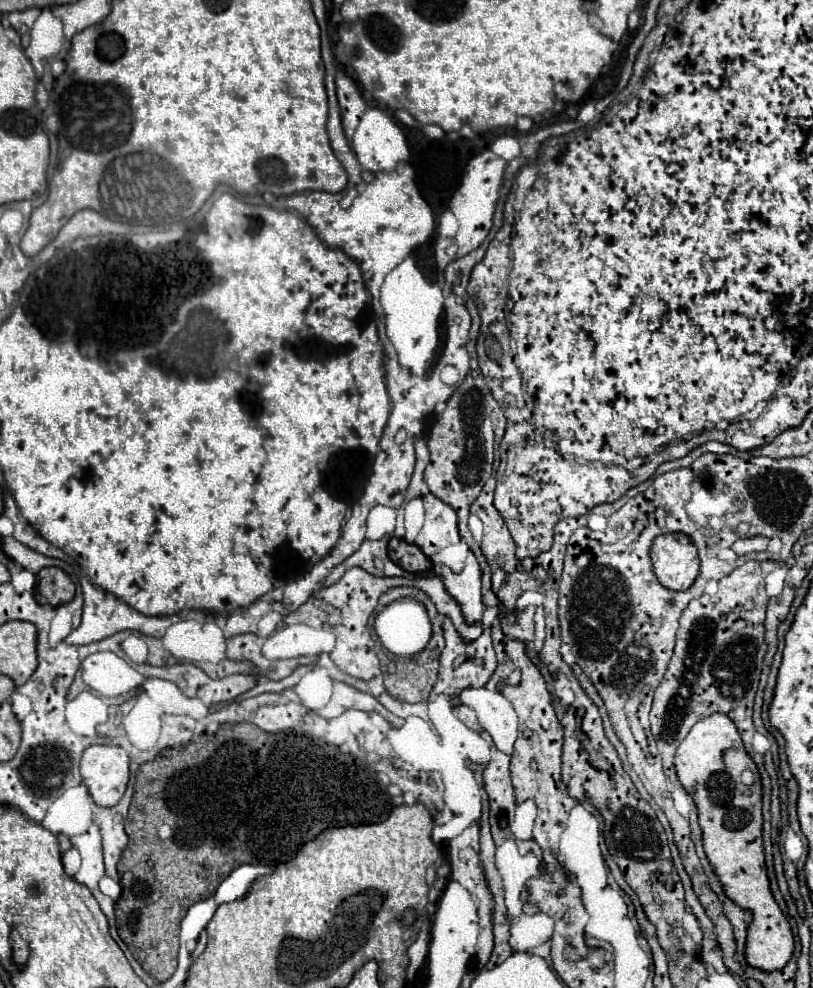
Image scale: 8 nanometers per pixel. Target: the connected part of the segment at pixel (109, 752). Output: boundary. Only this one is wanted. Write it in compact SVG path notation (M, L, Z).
M91 745L81 759L81 775L97 805L117 805L129 783L129 755L117 745Z

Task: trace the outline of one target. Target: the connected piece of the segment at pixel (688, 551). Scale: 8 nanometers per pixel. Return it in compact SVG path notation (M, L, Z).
M685 533L659 535L651 547L651 559L659 583L673 591L689 589L699 575L697 547Z

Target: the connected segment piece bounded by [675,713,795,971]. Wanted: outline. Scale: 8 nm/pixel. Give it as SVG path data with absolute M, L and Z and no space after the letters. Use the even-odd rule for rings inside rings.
M713 713L695 723L695 727L689 731L689 735L675 753L677 777L681 785L693 795L699 811L705 853L717 877L721 879L727 897L753 913L753 921L747 929L747 963L763 971L775 971L783 969L783 965L787 965L787 961L791 959L795 939L791 933L791 925L775 903L769 887L761 831L763 789L761 783L747 787L741 781L741 773L745 769L755 771L757 765L747 753L735 723L723 713Z

